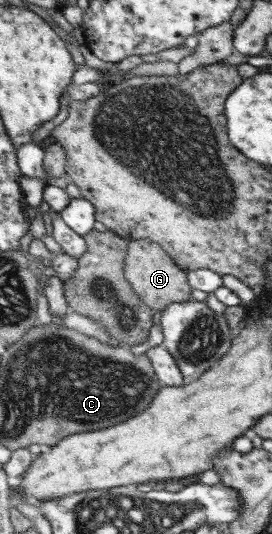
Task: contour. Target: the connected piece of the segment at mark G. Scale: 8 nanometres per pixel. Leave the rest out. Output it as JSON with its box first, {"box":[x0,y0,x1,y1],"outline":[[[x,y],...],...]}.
{"box":[125,237,195,312],"outline":[[[138,237],[129,243],[125,276],[144,303],[154,311],[163,312],[174,303],[195,301],[192,298],[193,288],[190,286],[188,271],[181,269],[162,246],[148,238]]]}

